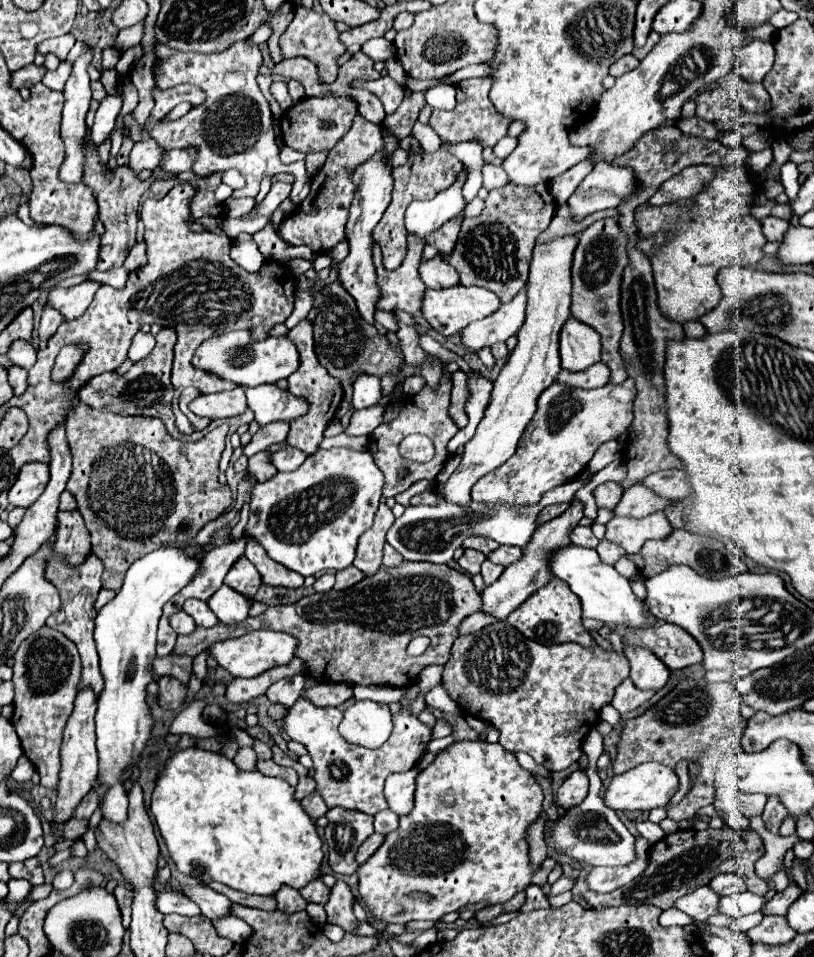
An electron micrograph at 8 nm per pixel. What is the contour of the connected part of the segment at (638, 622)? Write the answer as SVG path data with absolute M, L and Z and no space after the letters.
M570 544L570 546L554 552L554 556L550 560L550 570L554 572L554 576L568 582L568 586L582 600L582 618L598 620L610 628L620 628L620 626L644 628L648 624L646 604L632 592L630 580L624 578L622 574L618 574L614 566L604 564L596 550Z

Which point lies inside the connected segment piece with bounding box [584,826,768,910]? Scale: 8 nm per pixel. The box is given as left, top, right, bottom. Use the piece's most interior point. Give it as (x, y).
(679, 863)

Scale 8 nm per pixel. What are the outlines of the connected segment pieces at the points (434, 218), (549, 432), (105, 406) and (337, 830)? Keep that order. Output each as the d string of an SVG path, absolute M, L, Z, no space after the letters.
M462 166L462 172L456 176L456 182L450 188L428 202L412 202L406 210L406 230L424 238L456 214L460 214L466 204L462 196L462 186L466 184L466 180L468 168Z
M630 378L624 380L624 384L618 384L618 386L606 384L602 388L592 390L592 392L582 390L582 388L572 388L568 392L566 386L554 382L550 388L546 388L540 394L538 410L532 416L530 424L526 426L514 456L510 460L506 460L498 470L482 476L474 484L472 500L480 502L480 504L510 504L510 506L538 504L538 500L542 500L544 492L578 478L582 474L582 470L588 466L588 462L592 460L592 456L600 444L610 442L610 440L618 440L628 430L628 426L632 424L634 396L636 396L636 388L634 388L634 380L630 380Z
M162 328L156 334L154 350L146 358L136 362L124 376L120 376L118 372L102 372L102 374L94 376L94 380L88 380L82 390L84 404L88 404L90 408L100 410L100 412L114 412L120 416L136 416L138 414L138 416L160 418L164 424L172 424L172 428L176 428L174 414L170 408L170 400L172 400L170 370L172 370L174 344L176 344L176 332L170 328Z
M330 808L326 812L328 824L324 828L324 840L328 844L328 864L338 874L356 872L358 864L354 854L362 840L374 832L374 818L370 814L346 808Z

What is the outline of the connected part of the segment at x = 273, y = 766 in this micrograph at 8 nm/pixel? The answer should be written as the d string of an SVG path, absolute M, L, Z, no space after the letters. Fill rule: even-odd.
M258 760L258 770L266 776L278 776L278 778L286 780L290 786L296 786L296 782L298 782L298 776L296 776L294 770L280 766L274 760Z

